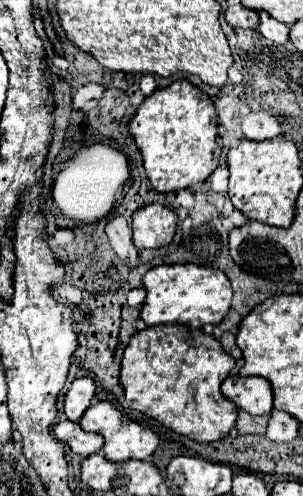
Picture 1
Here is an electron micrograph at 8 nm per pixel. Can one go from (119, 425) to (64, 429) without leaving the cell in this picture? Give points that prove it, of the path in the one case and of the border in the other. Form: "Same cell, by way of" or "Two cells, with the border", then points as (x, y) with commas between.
Two cells, with the border (79, 422), (83, 430), (86, 430), (87, 432), (101, 434), (101, 436), (103, 436), (103, 438), (105, 439), (105, 445), (103, 446), (102, 452)

